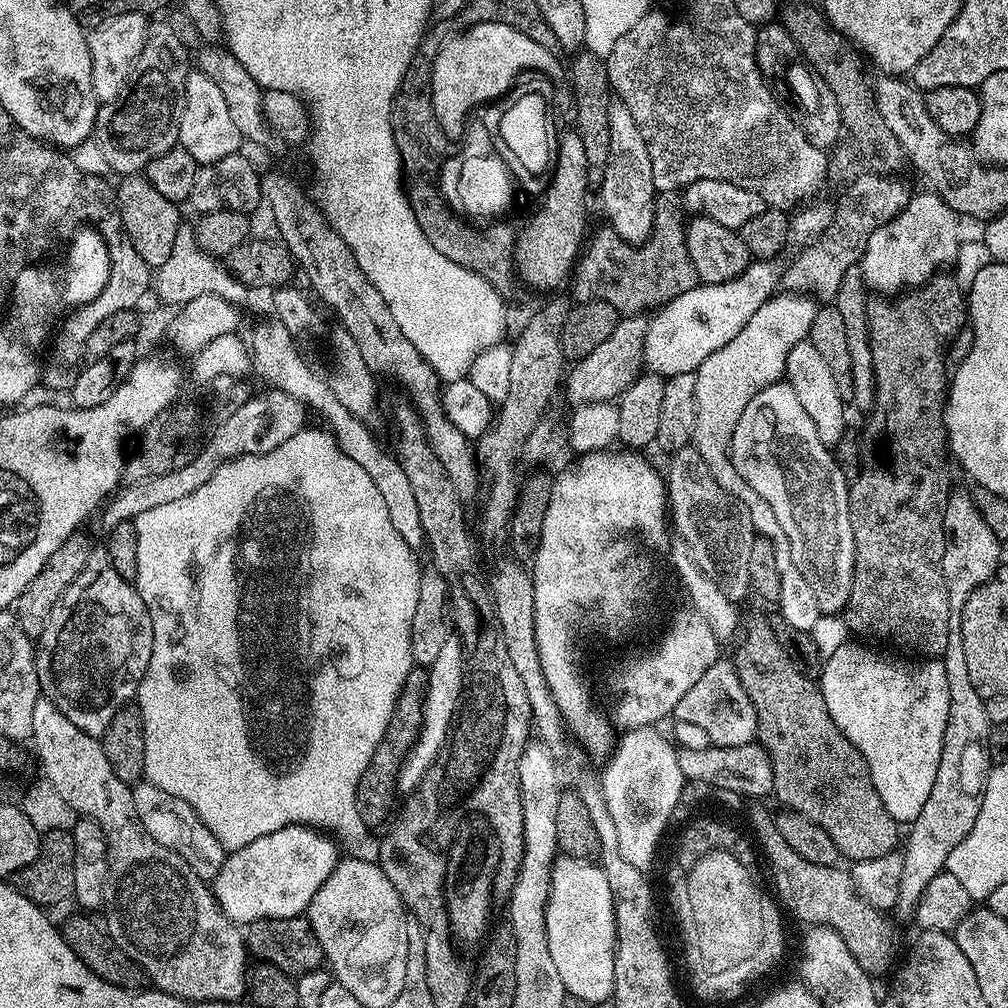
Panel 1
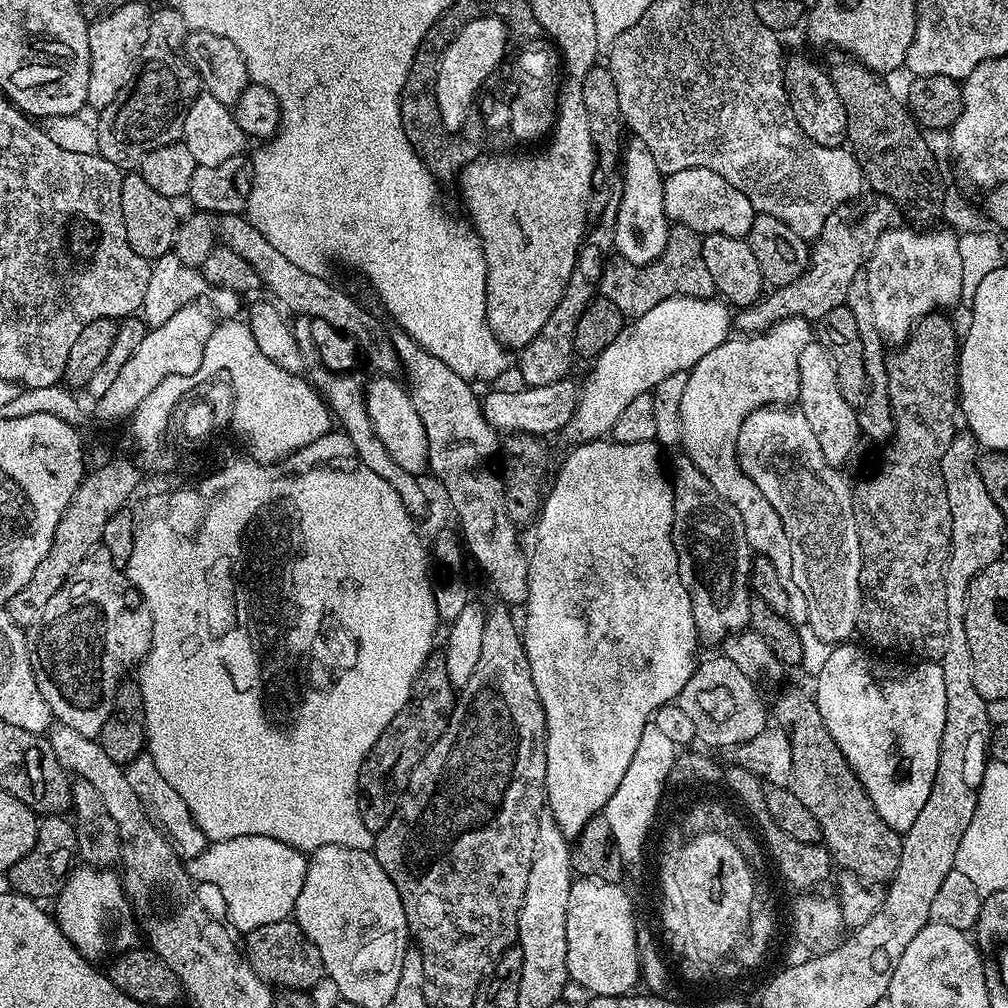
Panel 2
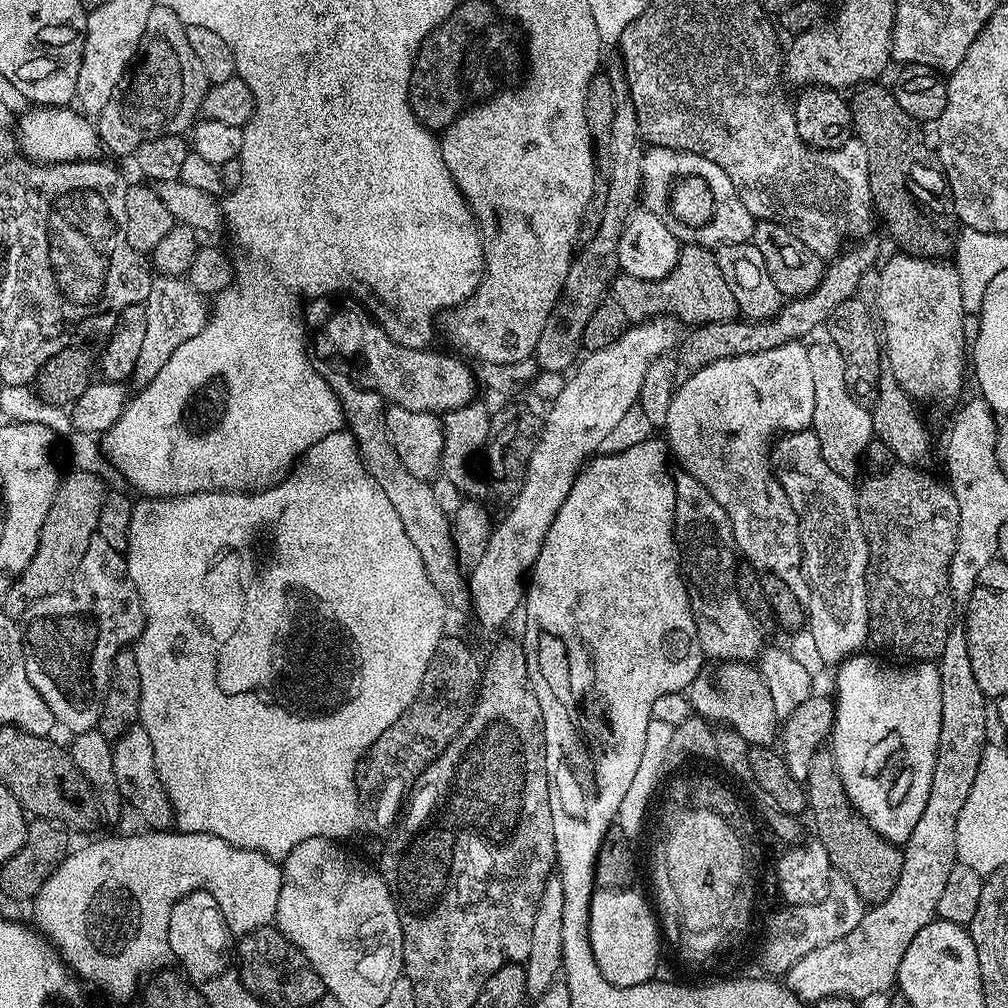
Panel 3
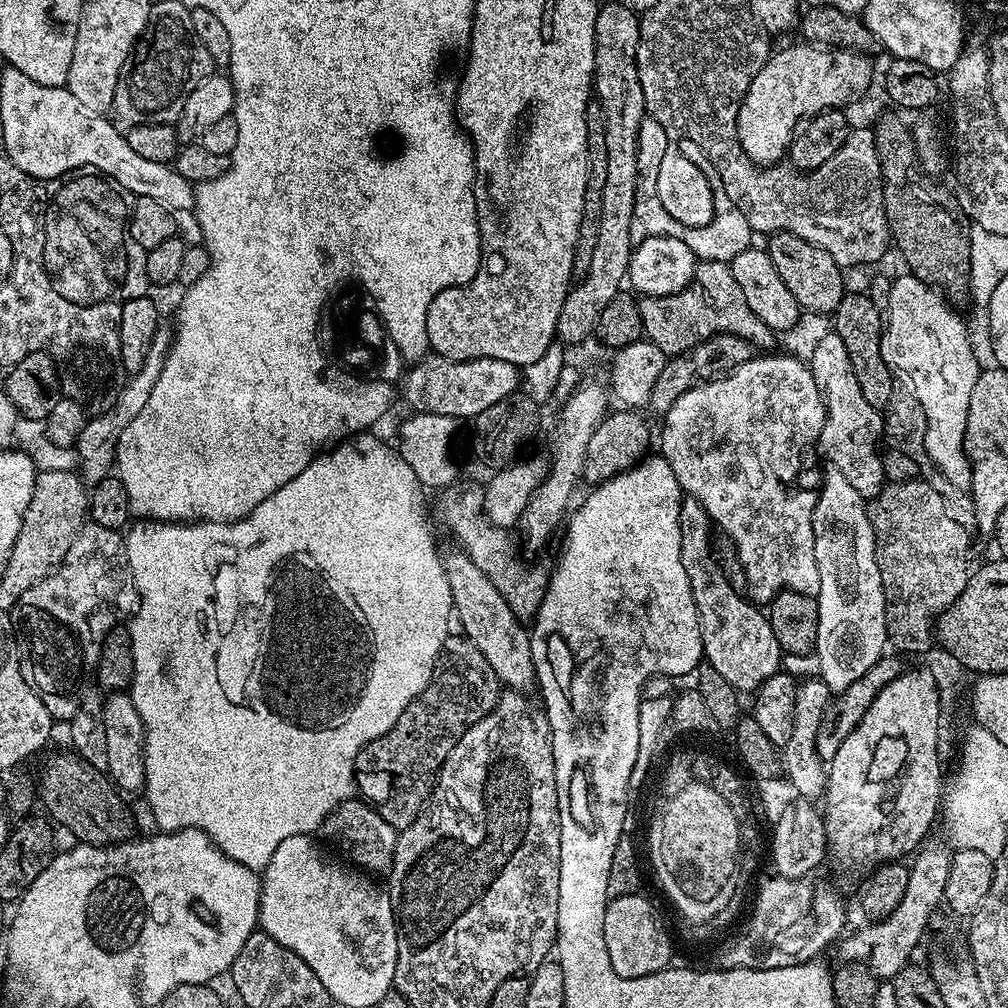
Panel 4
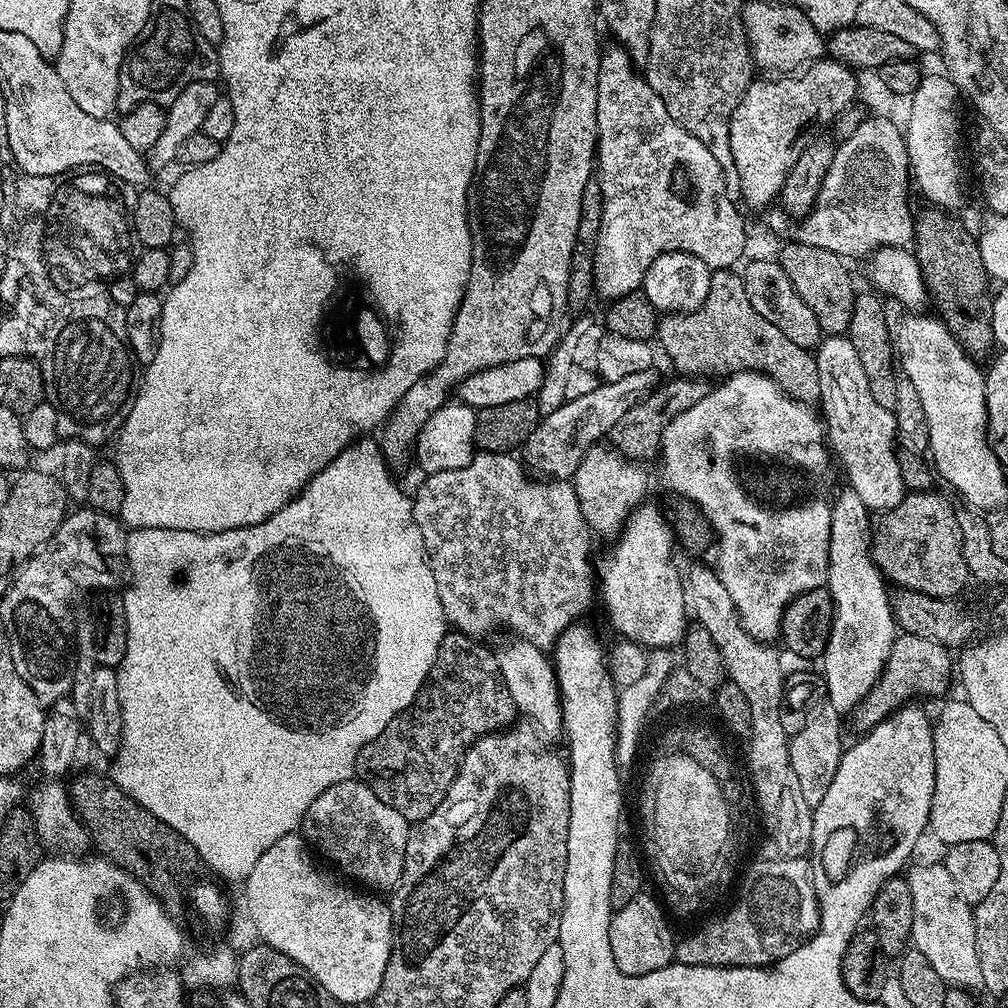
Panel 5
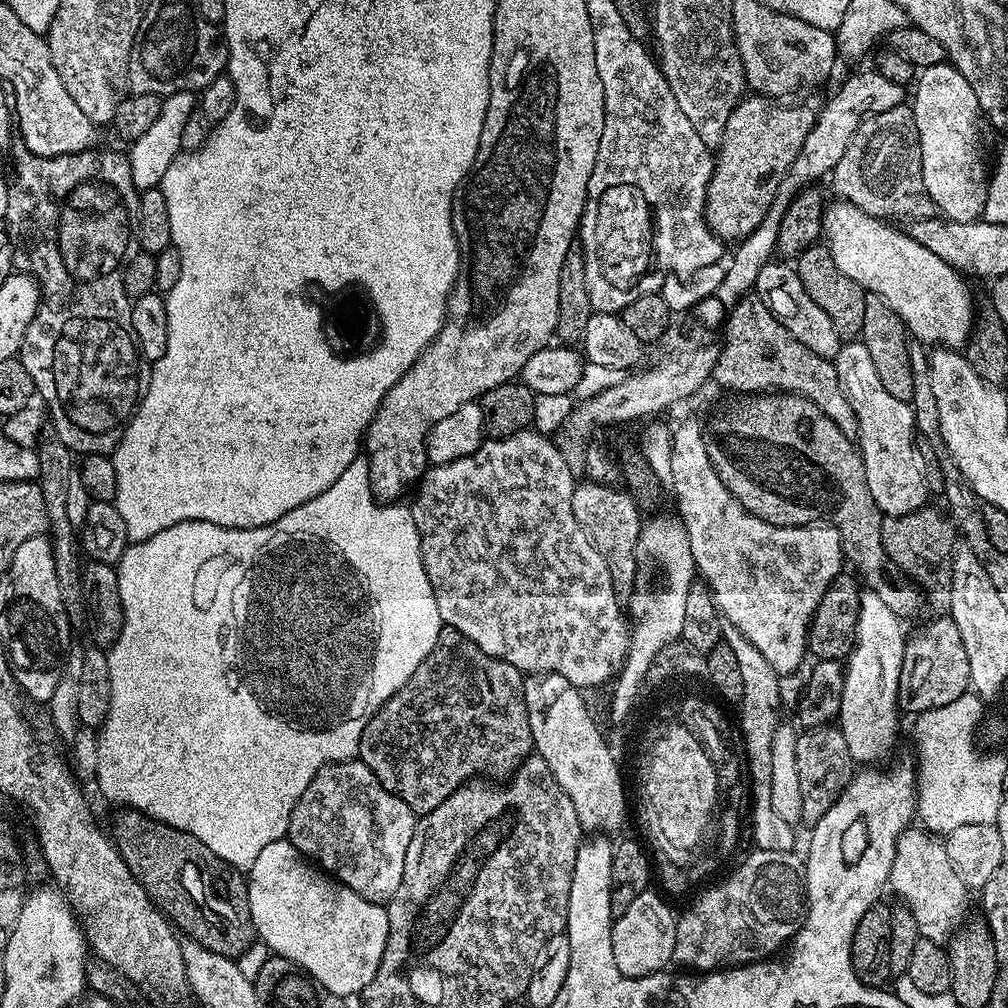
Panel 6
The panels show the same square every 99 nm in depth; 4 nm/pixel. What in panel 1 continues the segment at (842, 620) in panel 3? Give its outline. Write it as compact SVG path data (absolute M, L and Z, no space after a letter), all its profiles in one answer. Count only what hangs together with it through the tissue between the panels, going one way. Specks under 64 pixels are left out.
M786 382L766 386L754 394L750 402L746 402L746 410L742 410L738 426L734 426L730 449L732 464L738 474L742 474L742 479L763 500L770 502L770 507L790 542L790 558L794 566L798 566L798 574L806 578L806 586L814 590L814 598L818 598L818 610L822 614L840 614L848 607L850 586L854 582L854 530L850 526L848 505L849 477L844 477L839 464L841 461L832 452L828 452L831 452L829 445L818 438L818 430L814 430L810 414L802 410L798 394L794 394Z

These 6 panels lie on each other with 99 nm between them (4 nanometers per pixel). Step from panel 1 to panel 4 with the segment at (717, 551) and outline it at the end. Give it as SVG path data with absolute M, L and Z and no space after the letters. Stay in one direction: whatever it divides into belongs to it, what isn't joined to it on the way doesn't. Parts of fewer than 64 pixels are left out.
M685 495L680 503L678 526L682 534L680 557L686 578L690 578L690 594L694 594L694 606L698 610L704 660L710 667L716 668L737 693L755 693L766 678L781 671L782 653L778 638L774 638L767 615L726 582L723 570L713 556L714 525L702 502Z

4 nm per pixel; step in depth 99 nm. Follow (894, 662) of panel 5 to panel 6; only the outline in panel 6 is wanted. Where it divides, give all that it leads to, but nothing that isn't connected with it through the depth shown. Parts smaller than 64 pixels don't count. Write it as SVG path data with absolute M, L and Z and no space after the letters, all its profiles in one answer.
M951 615L937 616L940 617L930 621L917 636L909 635L904 645L899 707L905 713L908 711L912 712L911 714L919 714L926 710L934 710L938 706L946 706L954 702L954 698L962 698L962 694L970 688L970 662L966 659L966 646L962 646L962 633L952 621Z

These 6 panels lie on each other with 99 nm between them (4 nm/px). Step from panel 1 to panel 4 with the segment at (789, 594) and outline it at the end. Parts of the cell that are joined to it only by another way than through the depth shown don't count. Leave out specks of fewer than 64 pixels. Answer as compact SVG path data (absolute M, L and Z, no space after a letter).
M772 354L757 355L750 362L738 366L732 372L724 376L717 376L700 384L697 388L686 390L674 406L662 416L664 429L660 432L659 455L664 457L665 462L674 470L674 478L678 478L680 491L702 502L704 509L708 511L713 525L719 526L723 531L732 536L737 550L737 558L744 567L744 577L748 583L747 595L757 605L767 605L778 592L806 592L815 594L820 591L818 582L818 564L814 562L814 526L812 525L812 511L816 505L817 493L807 492L800 488L796 481L796 475L800 472L800 455L811 444L815 445L820 438L820 431L824 425L824 397L820 395L820 388L814 382L814 374L807 363L795 360L792 356L768 356Z

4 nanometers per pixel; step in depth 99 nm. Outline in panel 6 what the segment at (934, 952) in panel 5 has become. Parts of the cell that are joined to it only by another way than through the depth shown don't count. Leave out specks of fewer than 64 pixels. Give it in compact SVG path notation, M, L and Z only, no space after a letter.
M910 826L897 838L894 866L888 883L891 891L896 891L904 899L901 900L903 907L914 914L914 922L918 922L918 930L925 940L947 941L960 931L969 915L970 889L962 882L958 870L954 870L954 862L950 862L950 854L946 854L944 840L919 827Z

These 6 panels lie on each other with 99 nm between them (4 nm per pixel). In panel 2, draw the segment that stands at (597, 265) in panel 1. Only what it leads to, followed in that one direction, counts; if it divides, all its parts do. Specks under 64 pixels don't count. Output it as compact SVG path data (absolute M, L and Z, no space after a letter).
M673 223L668 229L668 241L662 254L651 264L632 264L623 258L609 259L604 265L604 273L600 279L599 295L618 306L623 316L635 318L646 314L646 310L654 310L658 302L672 295L696 296L707 300L717 295L716 283L706 270L706 262L702 258L701 233L687 228L685 224Z

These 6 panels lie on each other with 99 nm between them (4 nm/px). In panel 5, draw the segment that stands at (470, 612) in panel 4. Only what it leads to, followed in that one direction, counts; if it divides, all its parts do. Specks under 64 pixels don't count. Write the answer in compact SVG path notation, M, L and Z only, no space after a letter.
M508 638L501 648L495 649L498 670L502 674L502 682L506 682L506 690L510 690L510 698L514 698L514 706L521 717L535 724L536 731L545 738L559 737L564 723L562 722L562 706L560 705L560 687L556 681L556 669L553 661L546 657L545 649L534 646L519 638Z

